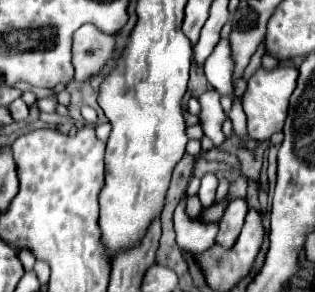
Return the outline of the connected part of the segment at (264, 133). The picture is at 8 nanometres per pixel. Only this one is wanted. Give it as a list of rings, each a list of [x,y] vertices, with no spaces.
[[[277,66],[273,70],[257,68],[257,72],[249,78],[247,94],[243,96],[243,110],[247,114],[247,128],[253,140],[267,140],[271,134],[283,130],[283,122],[287,116],[287,102],[295,90],[297,76],[299,76],[297,68]]]

